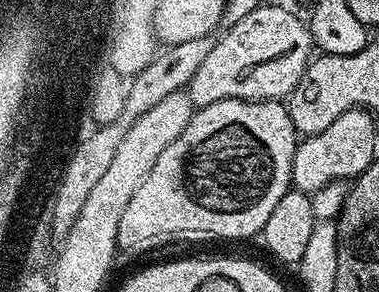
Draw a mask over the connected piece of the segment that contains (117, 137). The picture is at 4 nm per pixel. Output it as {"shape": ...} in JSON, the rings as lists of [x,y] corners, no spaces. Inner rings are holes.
{"shape":[[[212,35],[200,36],[191,42],[179,42],[158,51],[156,58],[147,66],[147,70],[143,70],[128,81],[127,98],[123,101],[123,110],[120,111],[119,118],[115,118],[112,124],[94,127],[95,130],[90,136],[85,136],[72,145],[59,175],[61,185],[57,184],[55,188],[57,197],[53,196],[51,200],[51,206],[53,202],[51,232],[54,237],[63,238],[71,230],[75,218],[79,218],[83,202],[87,202],[87,197],[99,182],[99,177],[107,171],[107,165],[115,158],[115,150],[119,150],[119,142],[123,142],[127,130],[131,130],[136,119],[147,114],[151,106],[155,106],[170,94],[188,89],[191,78],[195,78],[195,70],[199,70],[203,58],[211,54],[213,42]]]}

